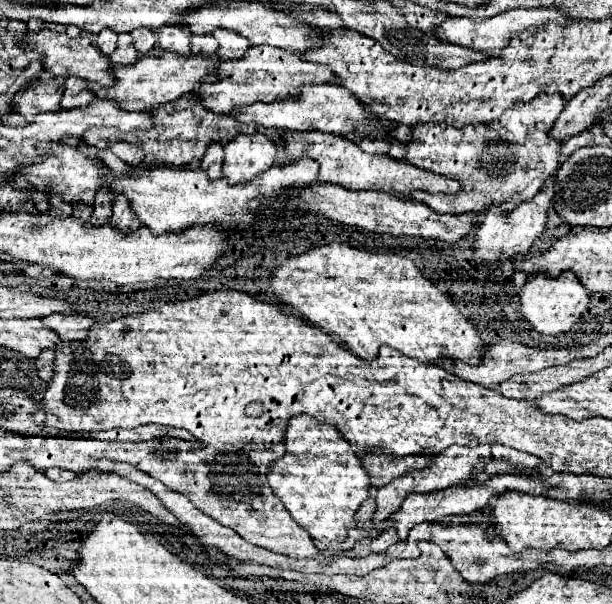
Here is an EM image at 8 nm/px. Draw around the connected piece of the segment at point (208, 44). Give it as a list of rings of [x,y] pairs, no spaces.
[[[191,35],[191,53],[203,53],[203,55],[211,55],[217,51],[217,41],[213,39],[213,35]]]

